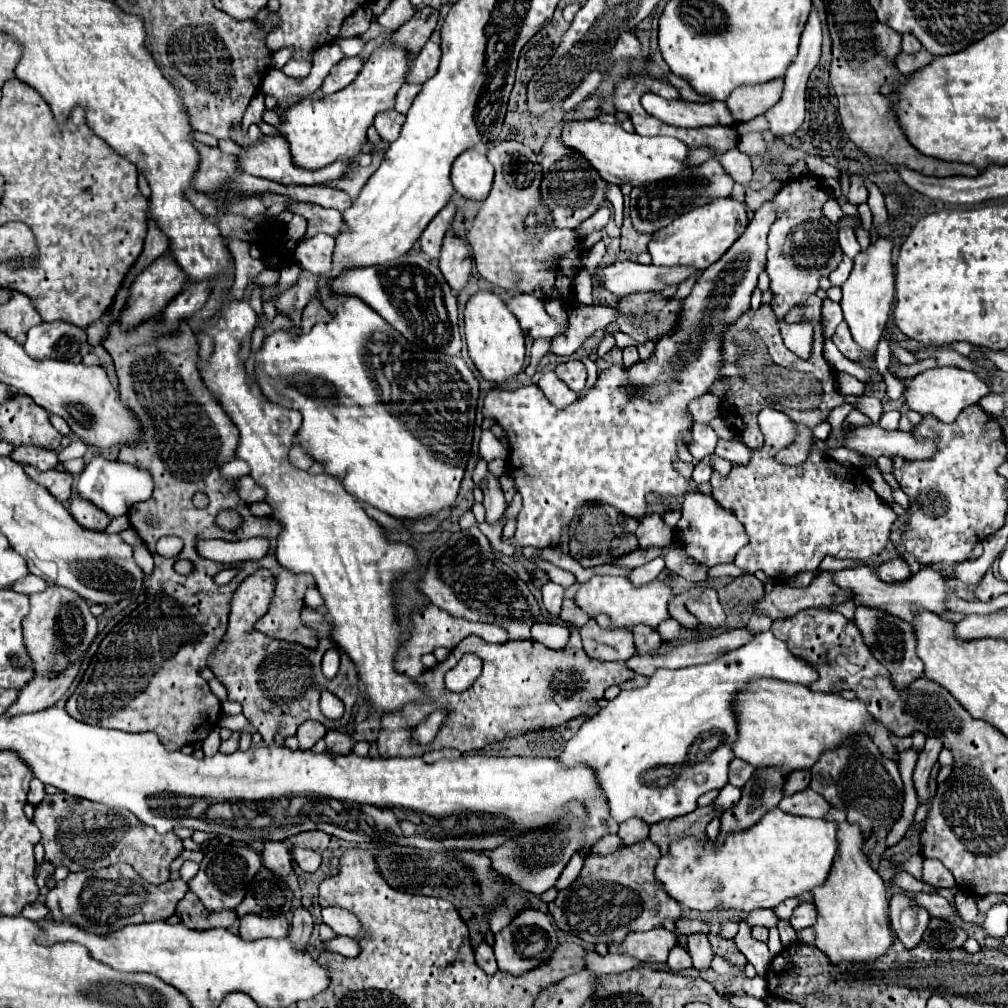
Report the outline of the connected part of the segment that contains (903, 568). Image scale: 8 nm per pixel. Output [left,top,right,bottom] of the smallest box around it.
[876,558,912,582]

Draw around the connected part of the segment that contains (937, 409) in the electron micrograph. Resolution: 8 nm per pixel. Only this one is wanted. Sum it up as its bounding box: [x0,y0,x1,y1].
[904,366,990,422]

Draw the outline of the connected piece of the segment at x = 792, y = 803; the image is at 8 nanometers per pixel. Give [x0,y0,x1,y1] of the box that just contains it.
[778,790,830,818]

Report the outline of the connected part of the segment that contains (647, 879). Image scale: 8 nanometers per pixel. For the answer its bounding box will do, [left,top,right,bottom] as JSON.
[548,840,682,944]

